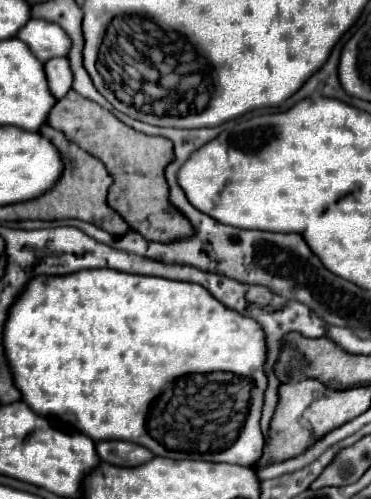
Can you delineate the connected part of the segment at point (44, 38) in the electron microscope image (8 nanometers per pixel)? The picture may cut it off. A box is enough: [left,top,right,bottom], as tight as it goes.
[18,20,70,62]

